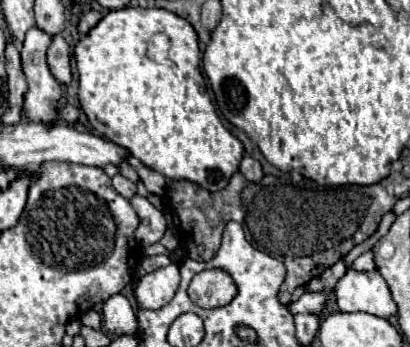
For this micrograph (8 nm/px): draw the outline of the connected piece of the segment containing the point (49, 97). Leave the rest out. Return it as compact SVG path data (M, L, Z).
M32 28L26 32L26 40L22 46L22 70L28 80L28 92L24 94L24 118L32 122L52 124L58 120L58 100L62 98L62 86L54 80L48 64L46 64L46 50L50 46L50 36L38 28Z

